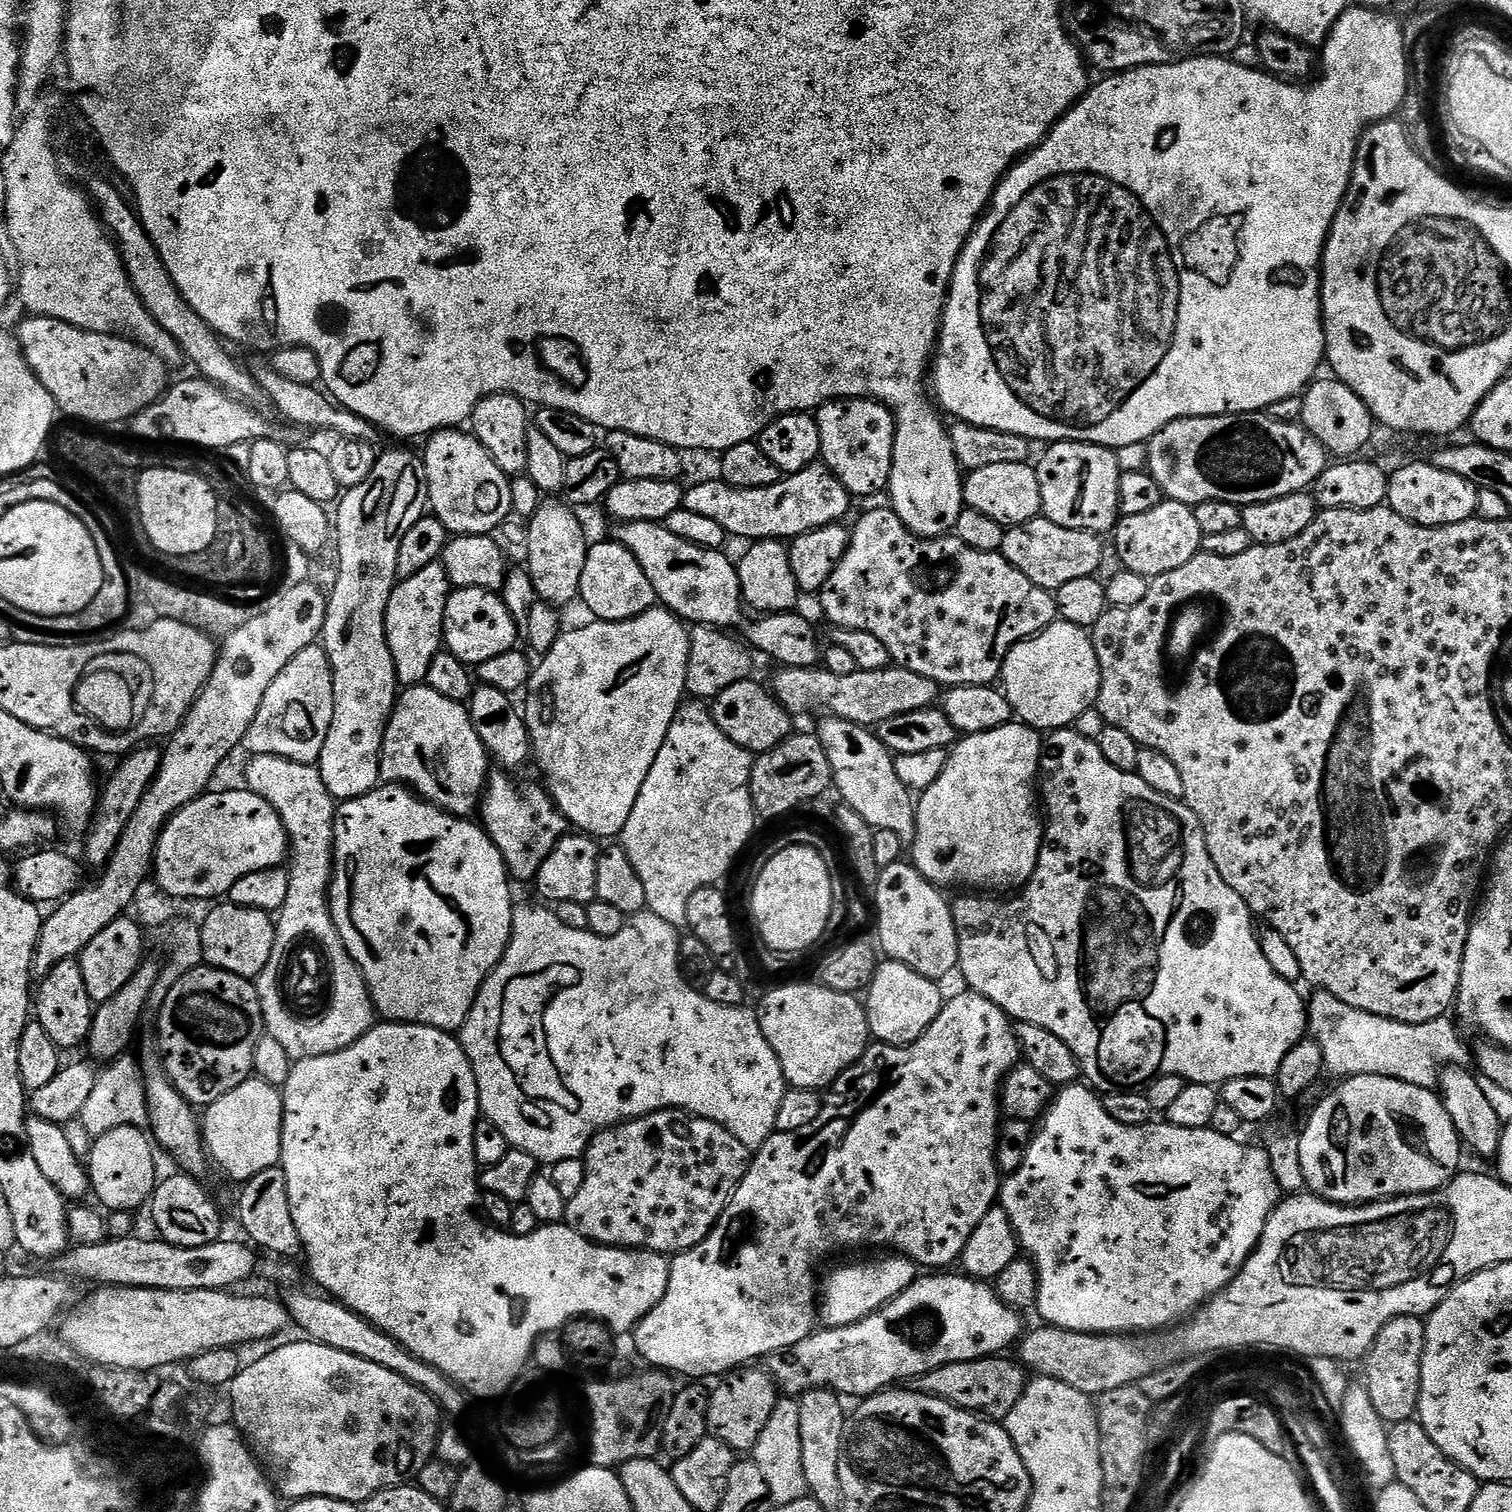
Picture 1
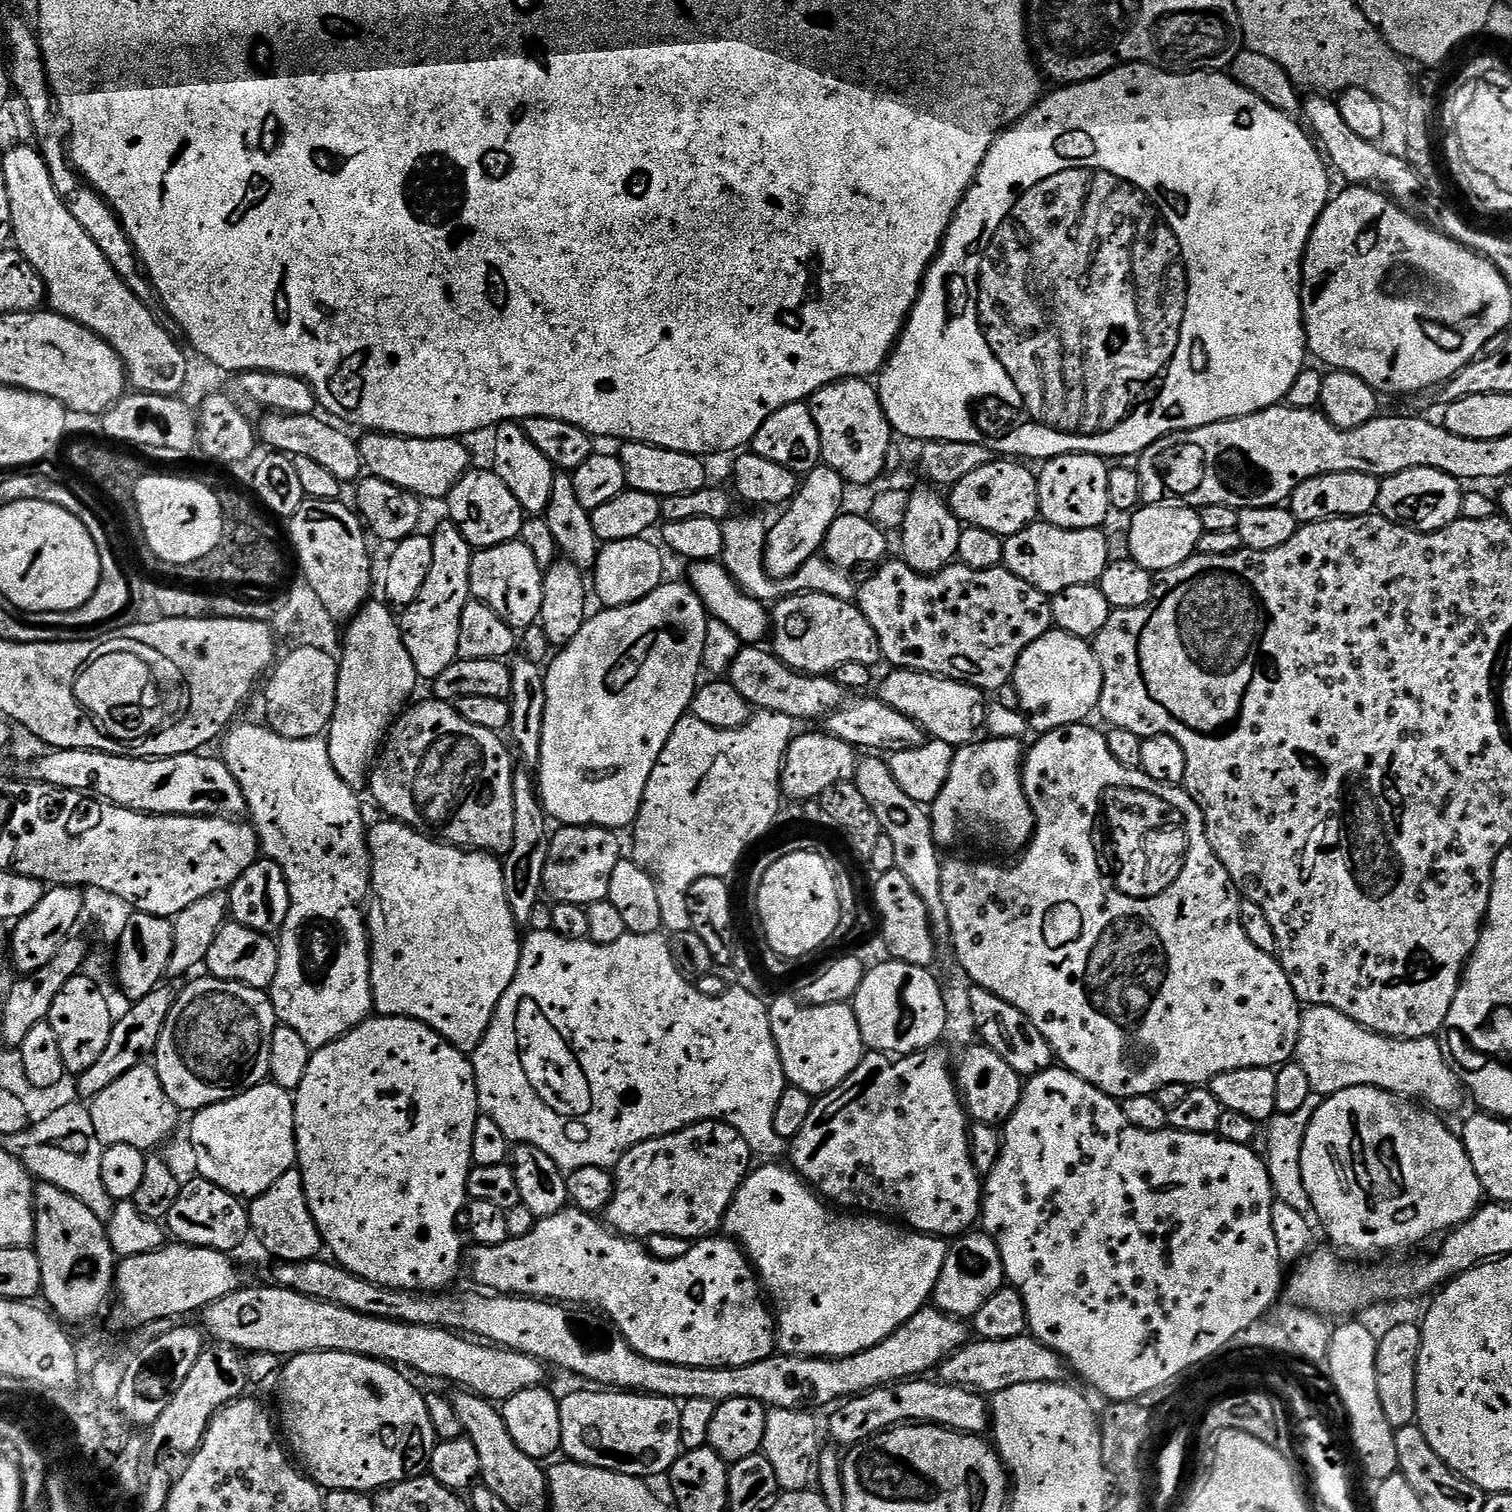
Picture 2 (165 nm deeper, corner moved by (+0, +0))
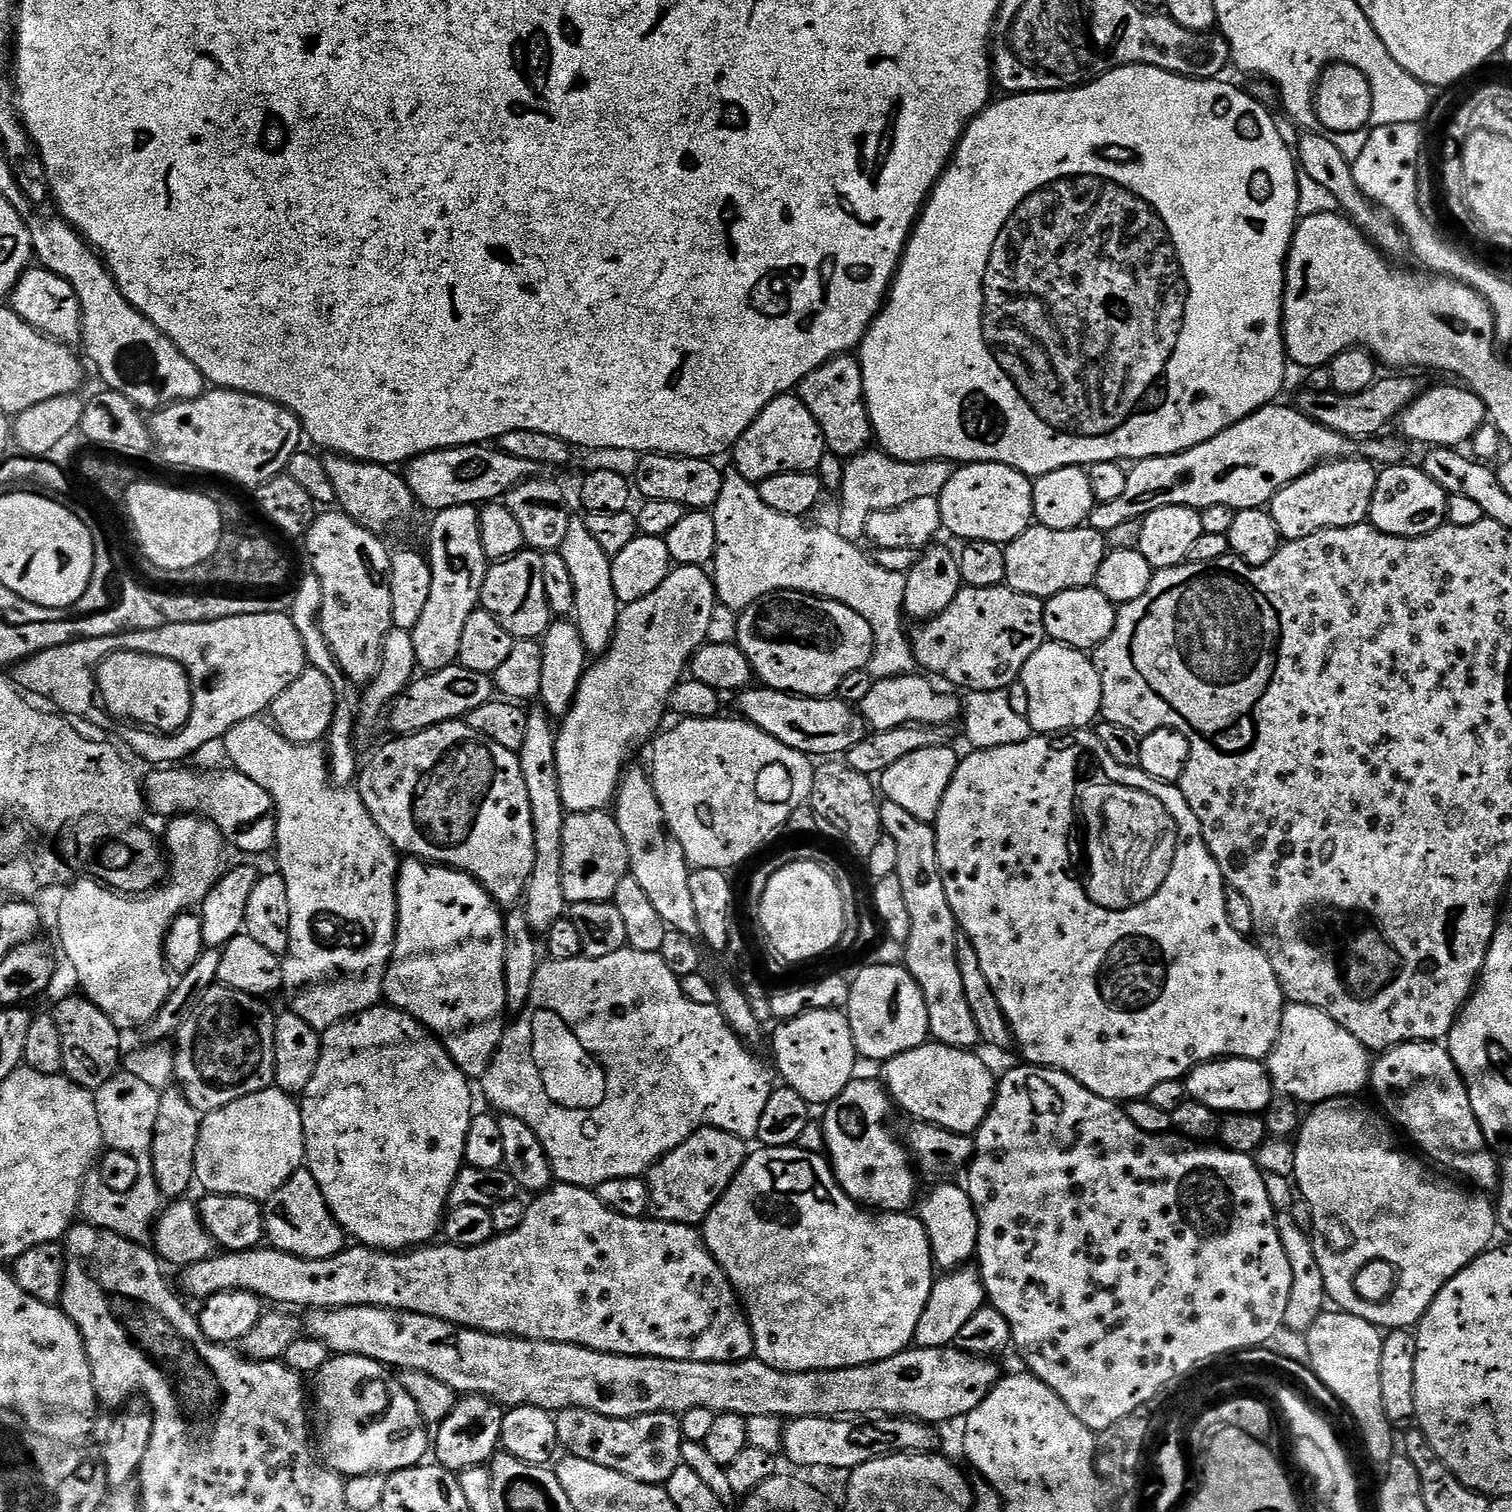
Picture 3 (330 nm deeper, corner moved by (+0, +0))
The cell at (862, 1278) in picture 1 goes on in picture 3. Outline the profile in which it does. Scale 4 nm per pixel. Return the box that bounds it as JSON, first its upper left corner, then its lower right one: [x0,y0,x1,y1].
[702,1146,934,1372]

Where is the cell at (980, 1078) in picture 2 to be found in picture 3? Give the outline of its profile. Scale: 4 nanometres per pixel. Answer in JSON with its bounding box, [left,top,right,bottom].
[882,1042,997,1136]

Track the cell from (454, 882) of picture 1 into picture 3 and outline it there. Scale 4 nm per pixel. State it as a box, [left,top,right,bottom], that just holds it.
[382,858,508,1078]

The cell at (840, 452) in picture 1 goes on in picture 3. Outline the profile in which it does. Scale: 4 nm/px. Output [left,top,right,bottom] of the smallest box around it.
[798,354,874,458]

